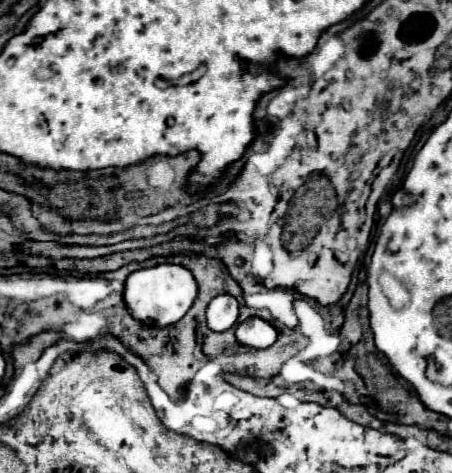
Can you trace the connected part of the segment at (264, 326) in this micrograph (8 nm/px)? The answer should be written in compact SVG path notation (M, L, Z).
M251 316L237 326L235 336L237 336L239 344L251 346L251 348L267 348L277 340L279 332L269 320L263 320L259 316Z

